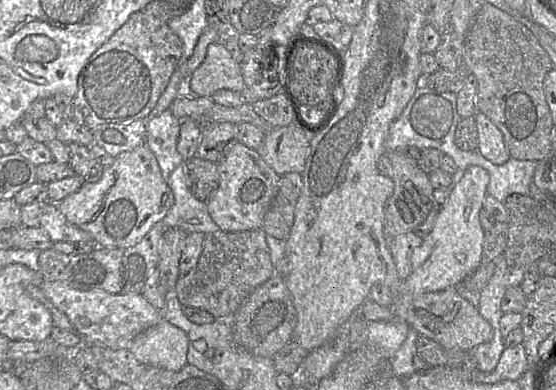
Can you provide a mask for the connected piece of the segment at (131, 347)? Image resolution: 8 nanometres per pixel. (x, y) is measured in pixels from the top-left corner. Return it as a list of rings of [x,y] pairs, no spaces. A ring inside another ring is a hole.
[[[166,320],[148,328],[128,343],[128,350],[144,364],[179,371],[187,364],[189,338]]]

